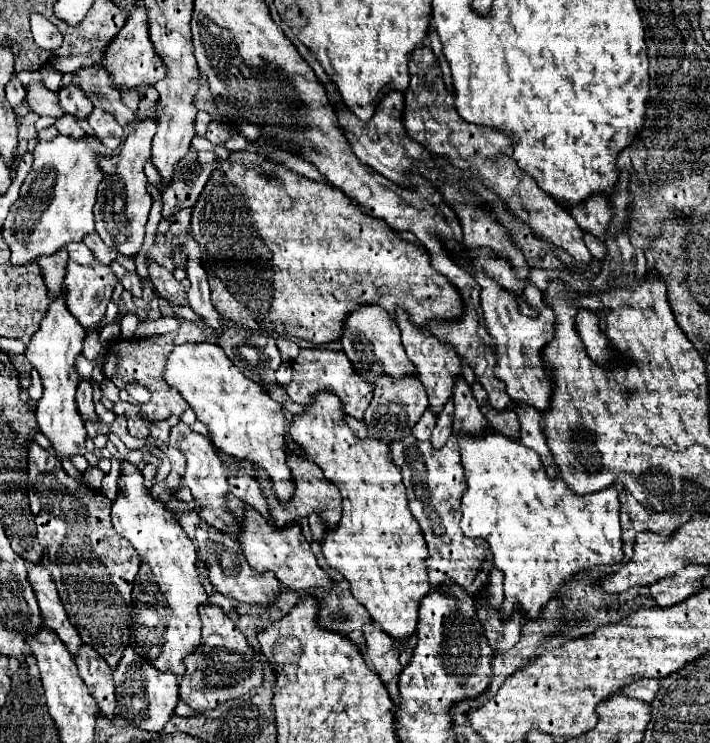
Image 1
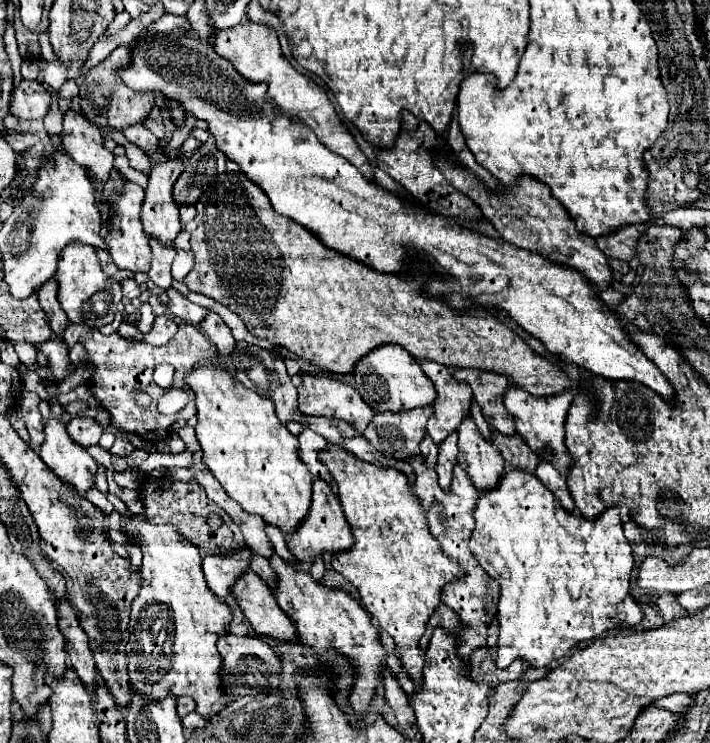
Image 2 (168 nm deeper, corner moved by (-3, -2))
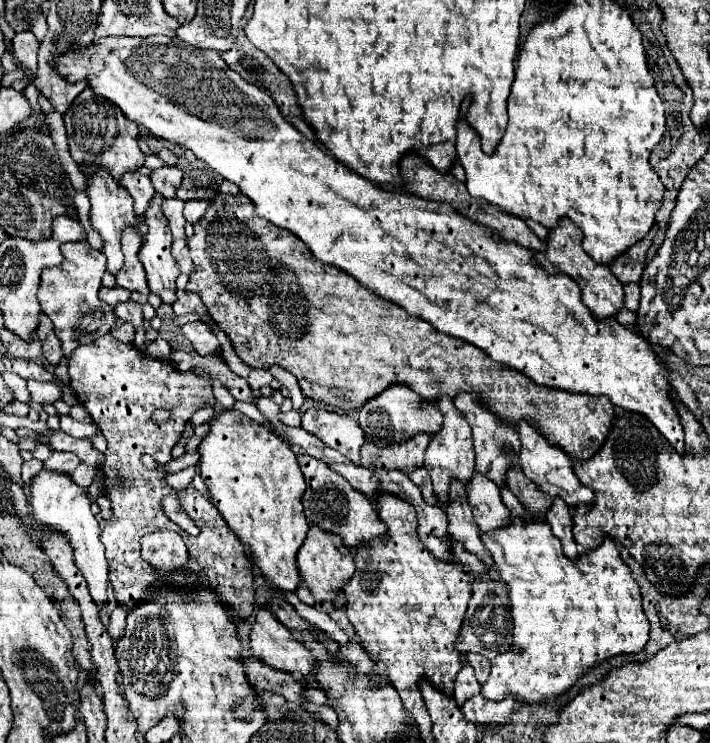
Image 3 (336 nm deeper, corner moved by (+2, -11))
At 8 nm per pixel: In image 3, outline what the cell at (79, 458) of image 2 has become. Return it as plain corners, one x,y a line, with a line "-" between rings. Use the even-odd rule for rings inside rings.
42,468
30,484
30,504
32,504
32,516
36,522
36,530
40,528
50,528
50,530
60,530
70,538
70,544
74,548
74,560
76,566
80,568
82,576
88,582
92,598
102,606
108,596
106,596
106,586
108,586
108,562
104,558
104,544
100,542
100,528
98,520
90,510
90,498
86,488
78,486
70,474
54,472

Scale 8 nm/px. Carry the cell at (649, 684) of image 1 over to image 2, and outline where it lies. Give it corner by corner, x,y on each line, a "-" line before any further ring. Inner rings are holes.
685,693
667,695
667,697
655,701
657,707
665,707
665,709
669,709
673,713
683,713
691,703
693,703
693,695
685,695

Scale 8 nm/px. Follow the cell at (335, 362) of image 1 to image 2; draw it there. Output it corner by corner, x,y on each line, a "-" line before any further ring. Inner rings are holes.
299,373
299,375
303,377
303,387
299,387
299,411
303,415
343,419
349,425
353,425
359,435
365,433
367,425
373,419
373,411
369,411
369,407
365,407
365,401
361,399
361,395
357,395
357,391
353,387
349,387
343,381
329,379
329,377
315,377
315,375
305,375
305,373

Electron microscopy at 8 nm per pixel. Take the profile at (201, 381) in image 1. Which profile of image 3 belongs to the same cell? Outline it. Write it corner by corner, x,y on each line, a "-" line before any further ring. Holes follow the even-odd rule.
230,408
208,422
208,434
198,444
198,454
200,476
208,486
212,504
230,530
250,546
254,564
268,578
268,586
296,590
300,584
296,552
310,526
302,510
306,482
288,442
266,424
256,424

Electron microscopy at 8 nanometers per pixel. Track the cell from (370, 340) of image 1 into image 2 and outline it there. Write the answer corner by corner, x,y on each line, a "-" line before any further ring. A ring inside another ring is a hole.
385,345
379,347
377,351
371,351
365,359
361,359
361,363
357,363
353,377
355,377
355,389
361,393
363,401
375,413
383,413
383,411
401,413
415,407
433,405
437,397
433,383
423,373
419,363
413,361
411,355
407,351
401,351
401,347
397,345

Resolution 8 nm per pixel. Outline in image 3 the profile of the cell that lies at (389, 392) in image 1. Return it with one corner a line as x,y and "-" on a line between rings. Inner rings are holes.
414,436
412,440
406,440
404,444
386,444
378,446
372,442
364,442
360,450
360,464
368,470
402,470
410,472
416,466
424,464
424,450
430,442
430,436

